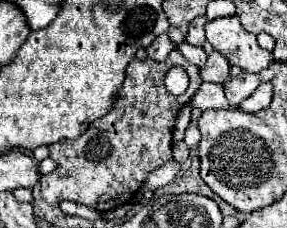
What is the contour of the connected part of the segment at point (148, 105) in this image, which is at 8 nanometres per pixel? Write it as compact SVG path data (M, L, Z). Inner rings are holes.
M177 48L163 62L133 58L125 70L125 80L117 92L113 108L103 118L93 122L81 138L61 140L49 146L57 168L51 174L41 176L39 186L43 198L49 204L71 200L99 212L115 210L117 206L129 202L143 186L147 174L173 158L171 130L175 126L177 112L191 100L201 82L199 68L187 62ZM173 66L181 66L189 74L189 90L181 96L173 96L163 84L165 74Z

